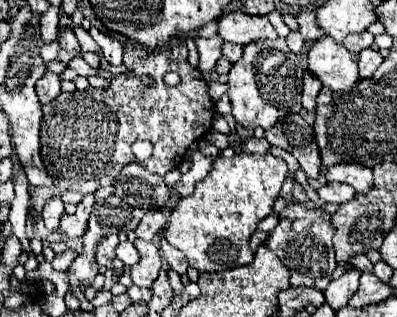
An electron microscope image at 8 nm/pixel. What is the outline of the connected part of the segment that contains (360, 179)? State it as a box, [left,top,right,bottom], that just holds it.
[325,163,373,193]

